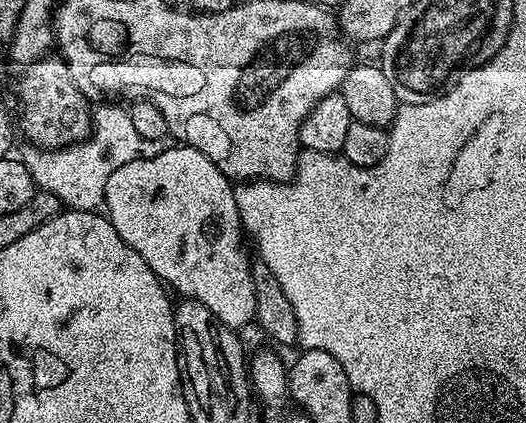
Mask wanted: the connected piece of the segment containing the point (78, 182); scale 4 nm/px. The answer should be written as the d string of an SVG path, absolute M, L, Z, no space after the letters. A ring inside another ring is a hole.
M96 107L92 112L92 133L80 143L49 151L42 147L25 146L22 161L33 184L41 191L54 193L65 208L73 211L96 211L104 202L108 175L135 159L151 159L162 151L159 139L138 137L128 116L128 107Z

